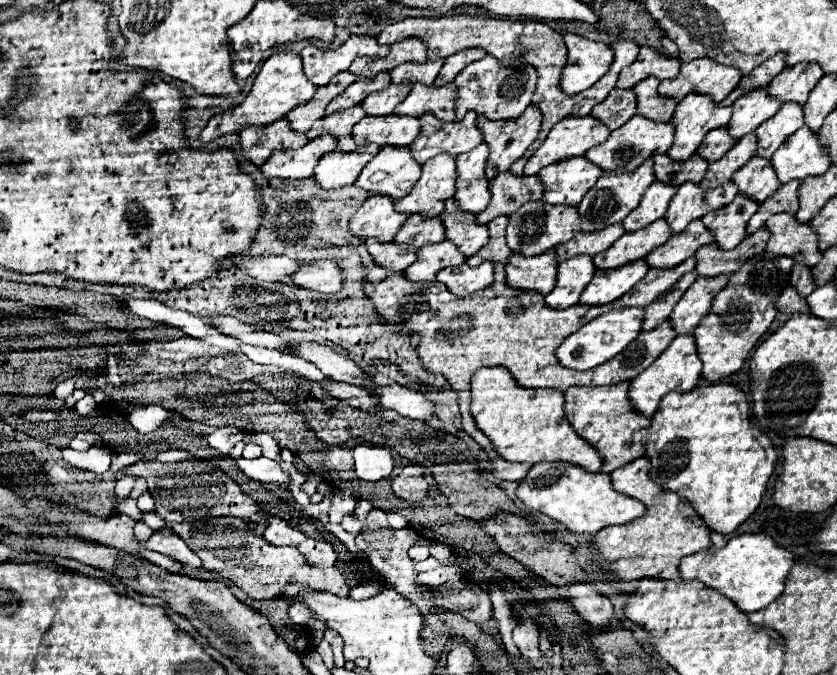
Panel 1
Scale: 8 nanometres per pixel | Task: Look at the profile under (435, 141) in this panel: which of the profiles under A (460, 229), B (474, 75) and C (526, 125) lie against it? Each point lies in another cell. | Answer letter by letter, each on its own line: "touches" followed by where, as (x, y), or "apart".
A: apart
B: touches (465, 114)
C: touches (478, 128)

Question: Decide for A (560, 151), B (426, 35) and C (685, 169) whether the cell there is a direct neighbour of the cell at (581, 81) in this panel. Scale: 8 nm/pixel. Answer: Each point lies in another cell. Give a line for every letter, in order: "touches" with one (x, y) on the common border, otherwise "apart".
A: apart
B: touches (565, 46)
C: apart

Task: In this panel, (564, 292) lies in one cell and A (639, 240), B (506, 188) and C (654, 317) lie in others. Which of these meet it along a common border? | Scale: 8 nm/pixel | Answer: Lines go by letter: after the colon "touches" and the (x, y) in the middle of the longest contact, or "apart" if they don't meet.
A: touches (593, 263)
B: apart
C: apart

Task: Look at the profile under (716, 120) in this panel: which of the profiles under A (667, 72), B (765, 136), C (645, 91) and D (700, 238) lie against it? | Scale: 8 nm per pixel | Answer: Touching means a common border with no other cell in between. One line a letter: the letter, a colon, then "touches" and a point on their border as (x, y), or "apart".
A: apart
B: apart
C: touches (673, 111)
D: apart

